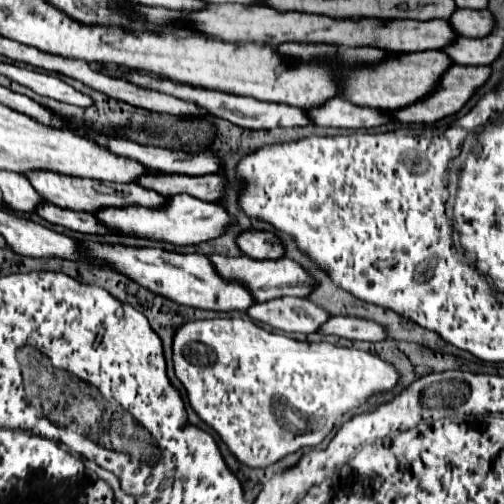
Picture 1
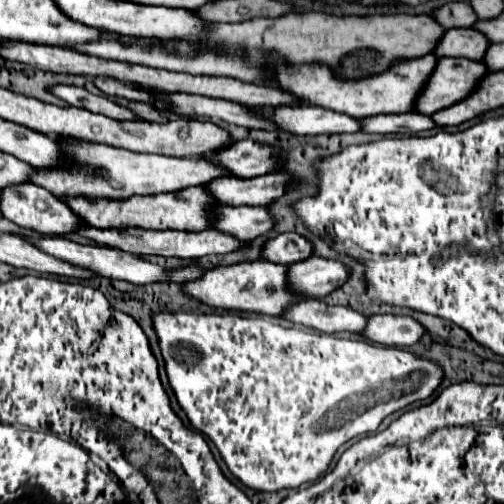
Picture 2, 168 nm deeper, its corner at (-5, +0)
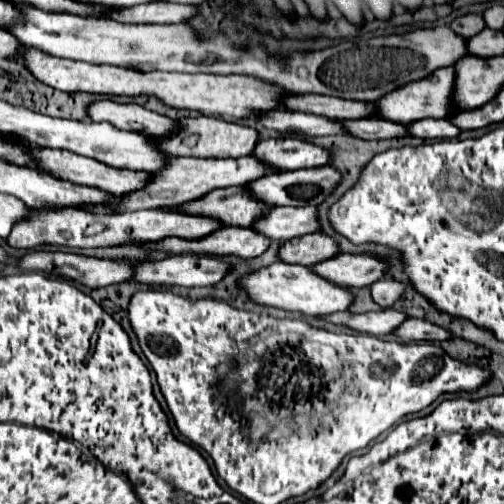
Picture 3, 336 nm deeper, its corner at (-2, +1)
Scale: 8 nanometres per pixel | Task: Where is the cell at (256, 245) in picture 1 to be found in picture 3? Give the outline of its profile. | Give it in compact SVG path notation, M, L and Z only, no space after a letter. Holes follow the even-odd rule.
M323 232L305 234L299 238L287 240L287 242L283 242L283 246L279 250L279 256L283 262L301 264L301 266L309 266L309 268L323 260L329 260L337 254L339 254L337 242Z

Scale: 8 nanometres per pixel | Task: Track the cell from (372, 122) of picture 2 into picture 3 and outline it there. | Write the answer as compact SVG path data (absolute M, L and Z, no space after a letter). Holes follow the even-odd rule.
M419 120L417 124L409 124L409 134L417 138L455 138L461 134L461 130L451 124L449 120Z

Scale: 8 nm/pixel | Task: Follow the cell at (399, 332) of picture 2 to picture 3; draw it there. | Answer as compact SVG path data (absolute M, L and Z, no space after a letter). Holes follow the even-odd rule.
M419 318L405 320L405 324L401 324L401 328L397 328L395 334L407 342L435 342L435 340L441 342L453 338L453 332L449 332L447 328L441 328L429 320Z

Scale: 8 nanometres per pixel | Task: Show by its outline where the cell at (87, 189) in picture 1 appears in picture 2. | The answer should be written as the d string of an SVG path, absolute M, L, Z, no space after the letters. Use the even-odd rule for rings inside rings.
M200 187L180 189L176 193L160 195L132 195L128 199L106 197L62 197L62 201L92 227L144 227L144 229L180 229L180 231L204 231L210 227L208 207L216 205L210 193Z

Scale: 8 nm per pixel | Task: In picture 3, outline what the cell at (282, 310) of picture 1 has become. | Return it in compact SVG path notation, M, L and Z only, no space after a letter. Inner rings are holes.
M395 308L367 312L367 314L351 314L351 312L335 312L333 316L323 316L333 324L345 324L357 332L367 332L373 336L385 336L397 330L405 320L407 314Z

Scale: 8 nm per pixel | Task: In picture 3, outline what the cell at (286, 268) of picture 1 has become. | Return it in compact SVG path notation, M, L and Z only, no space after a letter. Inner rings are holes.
M339 254L337 258L329 258L313 266L313 272L325 276L329 282L337 282L345 288L363 288L381 280L389 264L385 260L375 258L373 254Z

